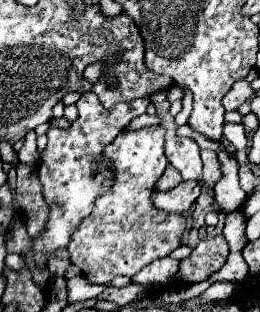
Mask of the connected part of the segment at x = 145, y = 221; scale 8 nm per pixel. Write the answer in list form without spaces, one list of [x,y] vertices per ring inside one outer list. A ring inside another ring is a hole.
[[[149,126],[135,132],[121,132],[103,152],[103,162],[113,168],[113,186],[107,190],[107,194],[95,198],[95,208],[87,220],[79,224],[79,228],[71,234],[69,240],[69,256],[71,264],[79,266],[83,276],[93,284],[107,284],[115,276],[133,276],[153,260],[169,256],[177,246],[181,246],[181,236],[185,230],[185,218],[183,214],[167,214],[153,206],[153,192],[157,180],[163,176],[167,168],[167,158],[163,152],[163,140],[165,140],[165,128],[163,126]]]

